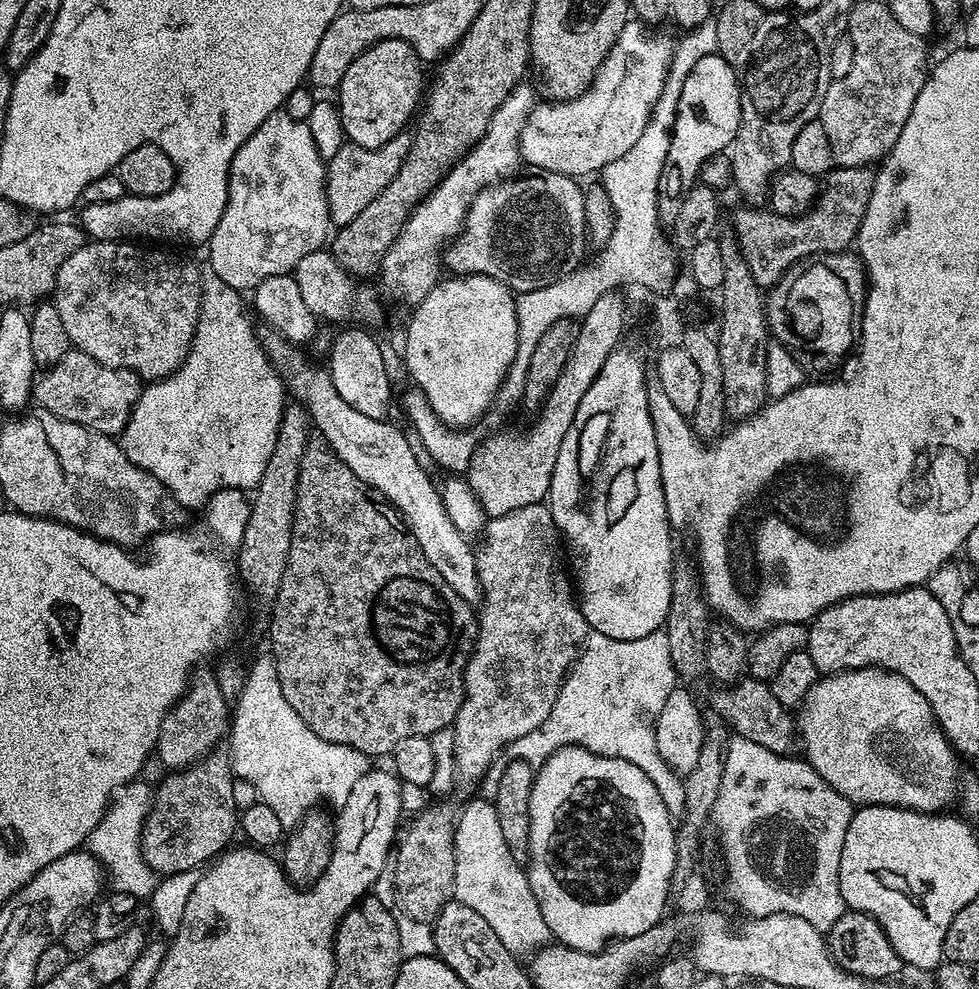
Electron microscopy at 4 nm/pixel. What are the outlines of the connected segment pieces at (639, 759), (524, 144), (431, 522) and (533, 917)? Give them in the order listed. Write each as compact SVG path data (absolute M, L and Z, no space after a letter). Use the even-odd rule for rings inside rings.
M661 630L654 634L646 634L646 638L634 638L636 644L612 644L612 638L604 640L604 648L608 648L608 660L600 664L600 668L578 668L572 665L576 672L569 668L569 680L564 678L564 684L558 690L558 696L546 720L530 734L518 738L510 746L510 752L517 760L539 766L552 753L565 746L588 748L603 756L613 756L634 762L654 782L658 794L664 796L664 804L670 810L680 810L684 807L684 785L681 777L665 764L662 754L656 749L656 719L662 714L662 705L666 698L677 687L678 677L676 667L670 658L670 638L667 631Z
M635 18L629 19L618 36L618 42L614 42L598 74L582 95L575 96L573 100L537 103L526 118L526 126L520 135L520 154L525 165L533 164L536 167L533 169L540 172L583 178L591 172L603 173L607 164L622 158L622 154L626 154L626 150L630 150L638 138L642 138L642 130L646 130L646 122L650 122L650 114L668 80L668 63L672 60L674 49L673 37L668 37L664 32L655 32L652 28L655 27Z
M268 330L260 336L260 344L268 360L280 373L280 379L284 381L285 389L292 392L297 401L304 405L308 415L312 417L313 429L318 433L319 439L325 440L372 488L376 488L384 496L384 499L400 513L407 529L412 537L422 546L422 554L446 578L450 590L458 594L467 604L473 606L481 603L480 579L476 569L476 554L469 539L450 522L450 516L446 514L446 508L441 491L432 485L428 478L425 465L414 454L410 446L408 436L400 433L394 425L384 420L366 418L366 414L354 410L334 390L334 382L327 367L311 364L303 347L292 344L277 332ZM266 333L266 334L265 334ZM320 431L320 432L319 432Z
M491 799L472 800L461 812L459 809L452 841L455 899L479 914L513 956L524 958L545 947L553 939L552 932L546 926L546 918L542 918L534 890L530 890L527 871L516 861L517 853L506 846L495 803Z

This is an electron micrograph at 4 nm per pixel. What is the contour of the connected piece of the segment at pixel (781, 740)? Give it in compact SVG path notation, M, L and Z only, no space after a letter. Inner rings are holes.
M747 678L733 689L720 690L715 695L717 710L725 716L723 719L727 727L735 735L750 742L758 742L758 746L766 746L766 750L779 756L787 756L797 751L798 733L793 713L784 708L778 698L774 698L771 687L765 681Z

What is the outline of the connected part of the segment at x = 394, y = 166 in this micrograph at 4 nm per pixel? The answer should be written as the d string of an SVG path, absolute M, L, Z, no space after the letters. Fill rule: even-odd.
M405 130L399 132L390 142L381 148L367 148L351 142L345 142L332 158L326 162L324 185L326 186L326 202L328 203L328 219L333 225L343 226L354 222L390 182L394 182L394 174L402 170L402 162L406 162L406 154L410 154L413 133Z

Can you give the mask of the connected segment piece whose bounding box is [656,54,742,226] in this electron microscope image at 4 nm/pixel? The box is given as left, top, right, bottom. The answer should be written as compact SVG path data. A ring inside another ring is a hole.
M719 56L698 58L694 70L682 84L682 98L678 100L678 114L672 127L670 150L658 184L658 218L661 225L671 226L682 210L684 196L697 183L700 168L714 154L731 149L732 139L740 125L741 77Z

